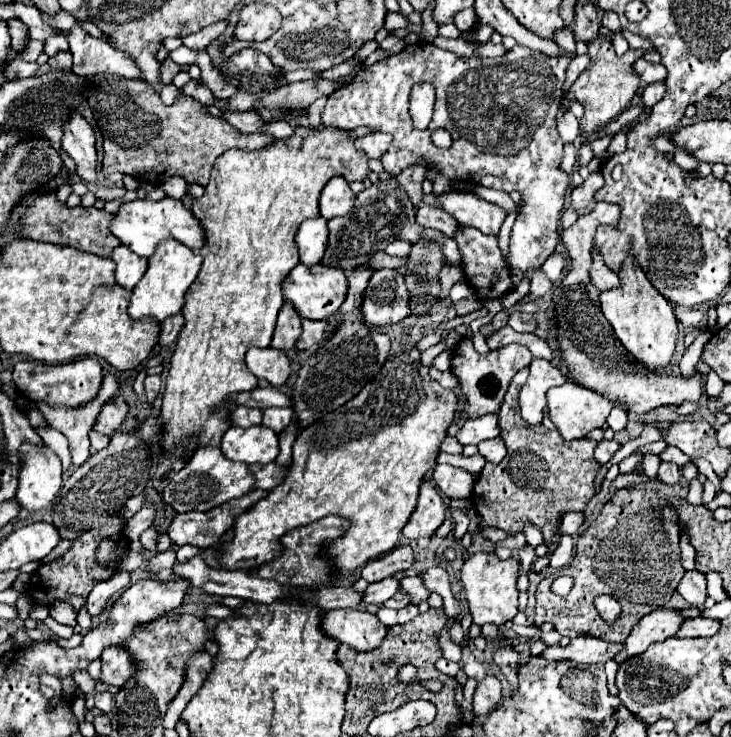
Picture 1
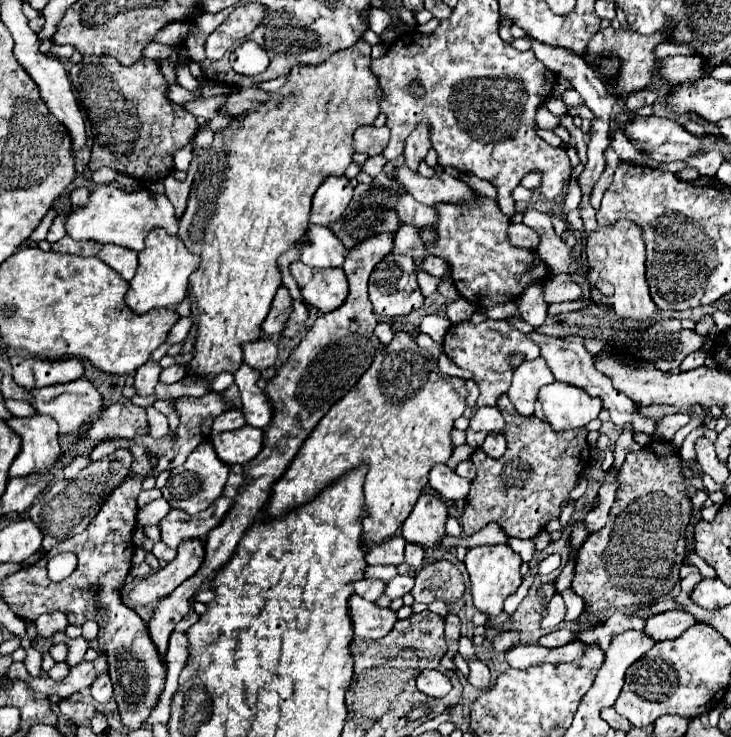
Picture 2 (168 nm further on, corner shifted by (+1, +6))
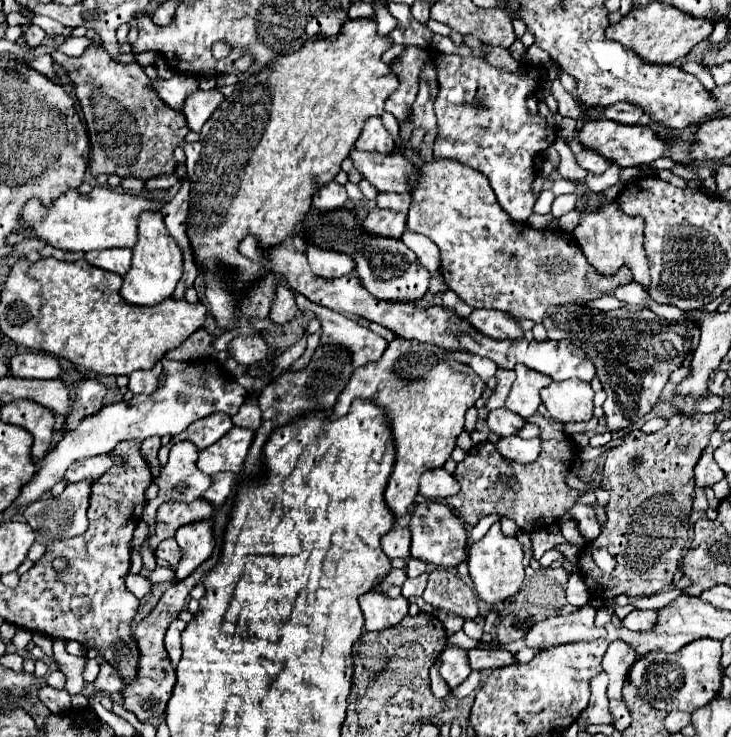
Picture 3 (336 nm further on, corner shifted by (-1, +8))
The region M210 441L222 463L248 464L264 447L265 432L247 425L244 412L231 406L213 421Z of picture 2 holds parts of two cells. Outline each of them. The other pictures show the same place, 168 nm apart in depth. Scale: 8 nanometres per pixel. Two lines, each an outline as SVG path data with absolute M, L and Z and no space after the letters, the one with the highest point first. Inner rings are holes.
M230 407L222 412L213 421L212 433L227 432L229 430L237 430L247 425L244 412L239 408Z
M245 425L237 430L212 433L214 451L222 463L248 464L258 456L265 444L264 429Z

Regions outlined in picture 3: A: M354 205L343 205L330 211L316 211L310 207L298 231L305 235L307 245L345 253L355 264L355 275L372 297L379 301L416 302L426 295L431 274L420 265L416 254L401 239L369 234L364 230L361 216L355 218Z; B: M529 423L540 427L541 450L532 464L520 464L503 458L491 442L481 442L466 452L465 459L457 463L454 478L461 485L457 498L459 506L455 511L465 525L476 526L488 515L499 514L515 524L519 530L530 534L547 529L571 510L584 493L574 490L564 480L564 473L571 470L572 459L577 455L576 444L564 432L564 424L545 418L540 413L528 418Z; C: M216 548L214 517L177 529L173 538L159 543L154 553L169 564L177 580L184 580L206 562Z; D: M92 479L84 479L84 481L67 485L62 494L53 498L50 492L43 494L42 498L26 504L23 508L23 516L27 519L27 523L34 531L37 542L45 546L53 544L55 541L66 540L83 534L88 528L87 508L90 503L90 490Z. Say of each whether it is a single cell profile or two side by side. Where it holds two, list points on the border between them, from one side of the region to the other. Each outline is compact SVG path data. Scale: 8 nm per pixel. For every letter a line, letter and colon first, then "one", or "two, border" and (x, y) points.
A: one
B: one
C: two, border (175, 537), (174, 539), (181, 552), (180, 559), (175, 566), (175, 571)
D: one

